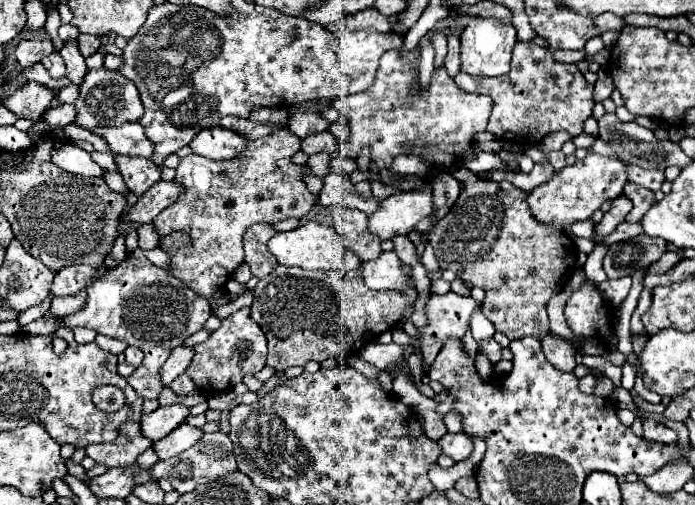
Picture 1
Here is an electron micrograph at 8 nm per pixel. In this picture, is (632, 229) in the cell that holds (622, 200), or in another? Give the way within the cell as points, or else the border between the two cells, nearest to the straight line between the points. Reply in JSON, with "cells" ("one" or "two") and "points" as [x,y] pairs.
{"cells":"two","points":[[599,240],[600,238],[606,237],[608,234],[611,234],[617,228],[617,225],[620,225],[622,222],[624,222]]}

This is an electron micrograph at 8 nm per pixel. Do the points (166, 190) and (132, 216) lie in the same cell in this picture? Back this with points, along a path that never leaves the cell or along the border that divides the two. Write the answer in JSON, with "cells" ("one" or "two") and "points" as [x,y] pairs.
{"cells":"one","points":[[146,209]]}

